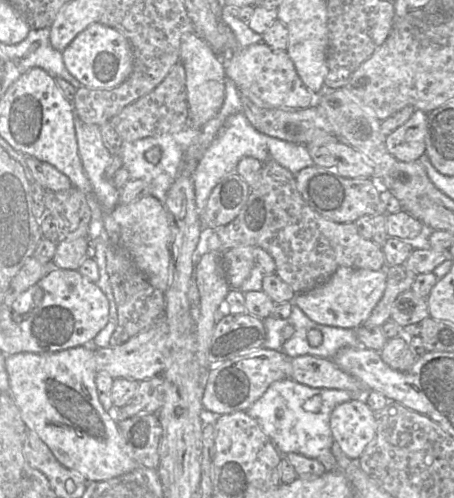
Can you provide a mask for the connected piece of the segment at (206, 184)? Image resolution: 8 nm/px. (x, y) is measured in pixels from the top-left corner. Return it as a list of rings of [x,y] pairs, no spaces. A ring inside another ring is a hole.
[[[243,111],[234,113],[229,115],[222,127],[220,128],[217,137],[210,144],[210,146],[204,151],[199,163],[193,173],[193,182],[194,182],[194,190],[195,190],[195,202],[196,208],[200,216],[201,222],[201,214],[206,207],[208,197],[212,191],[212,189],[217,185],[217,183],[227,174],[237,173],[236,167],[238,161],[243,157],[253,157],[259,160],[260,162],[265,162],[267,160],[275,160],[281,166],[289,170],[293,175],[296,175],[301,169],[315,165],[313,160],[311,159],[308,150],[305,145],[295,144],[286,142],[263,133],[258,132],[248,121]]]

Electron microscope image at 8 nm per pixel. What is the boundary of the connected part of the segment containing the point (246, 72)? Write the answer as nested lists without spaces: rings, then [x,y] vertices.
[[[263,41],[240,47],[228,54],[225,60],[225,75],[230,78],[239,93],[247,95],[260,107],[278,109],[304,109],[315,102],[315,95],[309,91],[297,74],[295,65],[286,51],[274,51]]]

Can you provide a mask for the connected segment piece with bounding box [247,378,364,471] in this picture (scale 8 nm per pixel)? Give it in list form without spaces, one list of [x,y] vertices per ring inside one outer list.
[[[284,378],[273,382],[265,393],[252,404],[247,410],[247,413],[257,421],[282,456],[292,452],[298,453],[309,458],[317,459],[325,466],[326,471],[331,471],[338,469],[337,461],[331,451],[334,443],[330,429],[331,412],[337,405],[347,402],[355,396],[364,397],[364,395],[353,395],[346,390],[312,388],[292,378]]]

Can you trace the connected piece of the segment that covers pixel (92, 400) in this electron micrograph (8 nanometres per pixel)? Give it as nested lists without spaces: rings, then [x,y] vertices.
[[[82,345],[54,353],[21,352],[6,355],[5,359],[9,393],[28,430],[40,437],[64,467],[78,473],[87,482],[111,479],[140,466],[126,451],[118,421],[111,411],[103,408],[99,400],[95,383],[95,349],[90,345]]]

